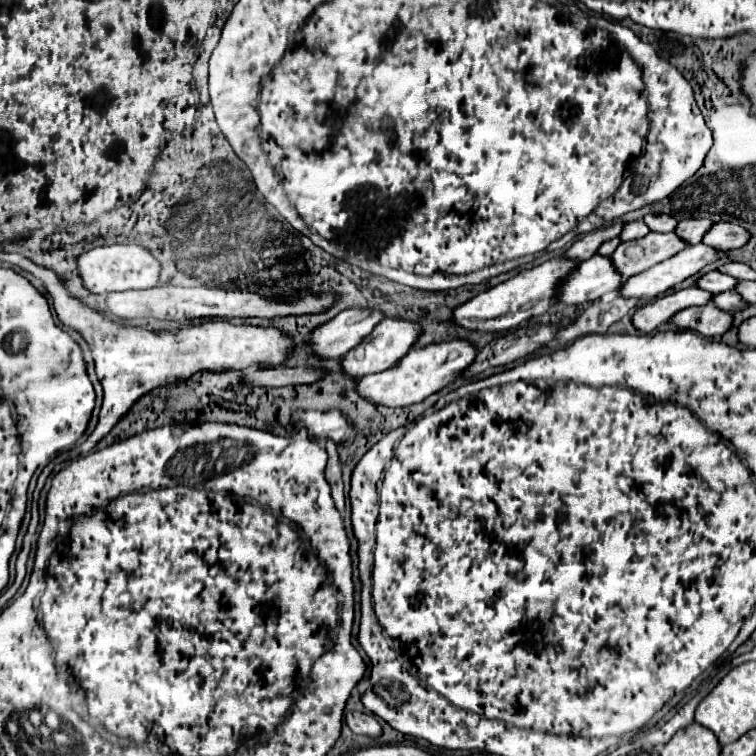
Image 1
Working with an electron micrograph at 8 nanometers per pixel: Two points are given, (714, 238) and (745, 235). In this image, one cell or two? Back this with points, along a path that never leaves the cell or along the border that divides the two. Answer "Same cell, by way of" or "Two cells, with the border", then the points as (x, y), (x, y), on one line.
Same cell, by way of (730, 242)

